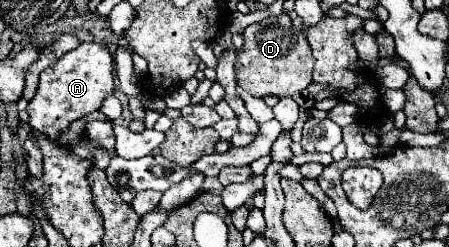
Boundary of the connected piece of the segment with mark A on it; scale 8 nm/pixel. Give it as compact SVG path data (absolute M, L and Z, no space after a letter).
M80 44L76 50L64 54L54 66L46 68L40 74L40 84L36 96L28 104L30 114L30 126L56 142L62 132L68 130L68 126L98 110L102 100L108 98L114 90L114 78L112 78L112 56L104 44Z

